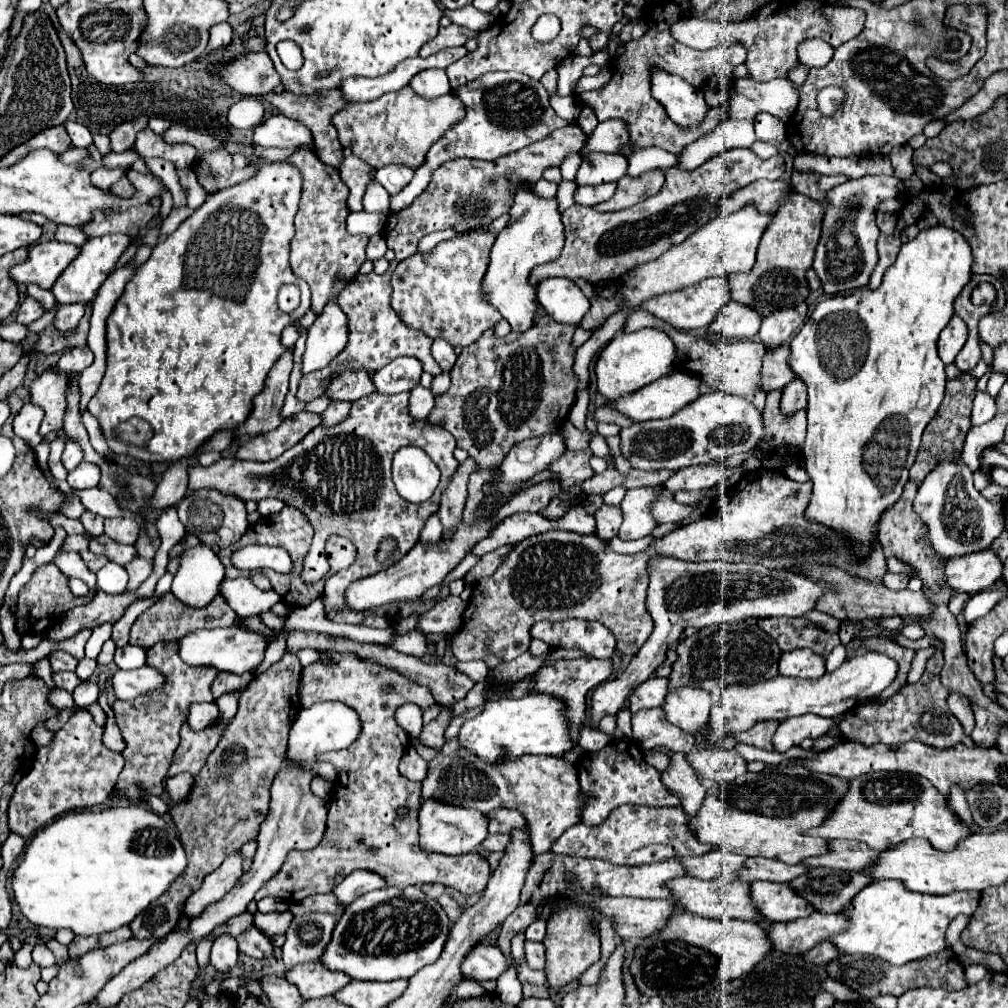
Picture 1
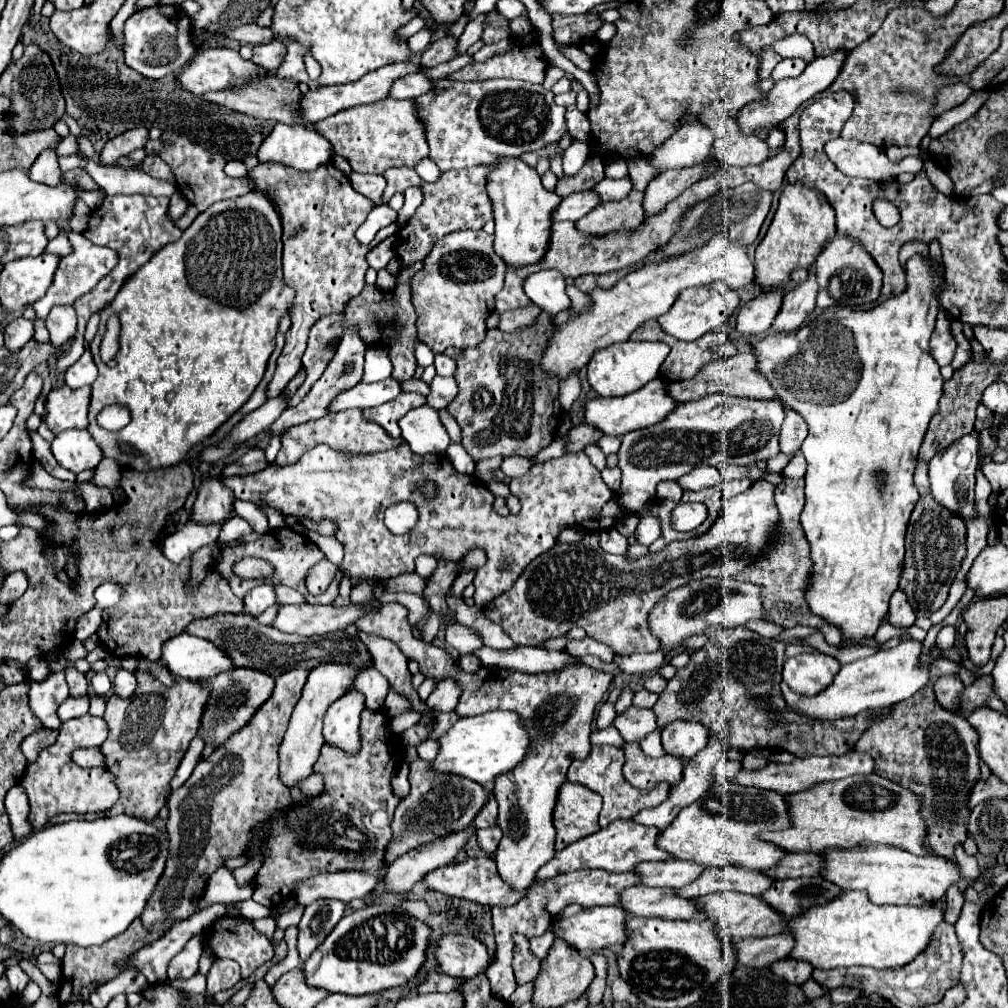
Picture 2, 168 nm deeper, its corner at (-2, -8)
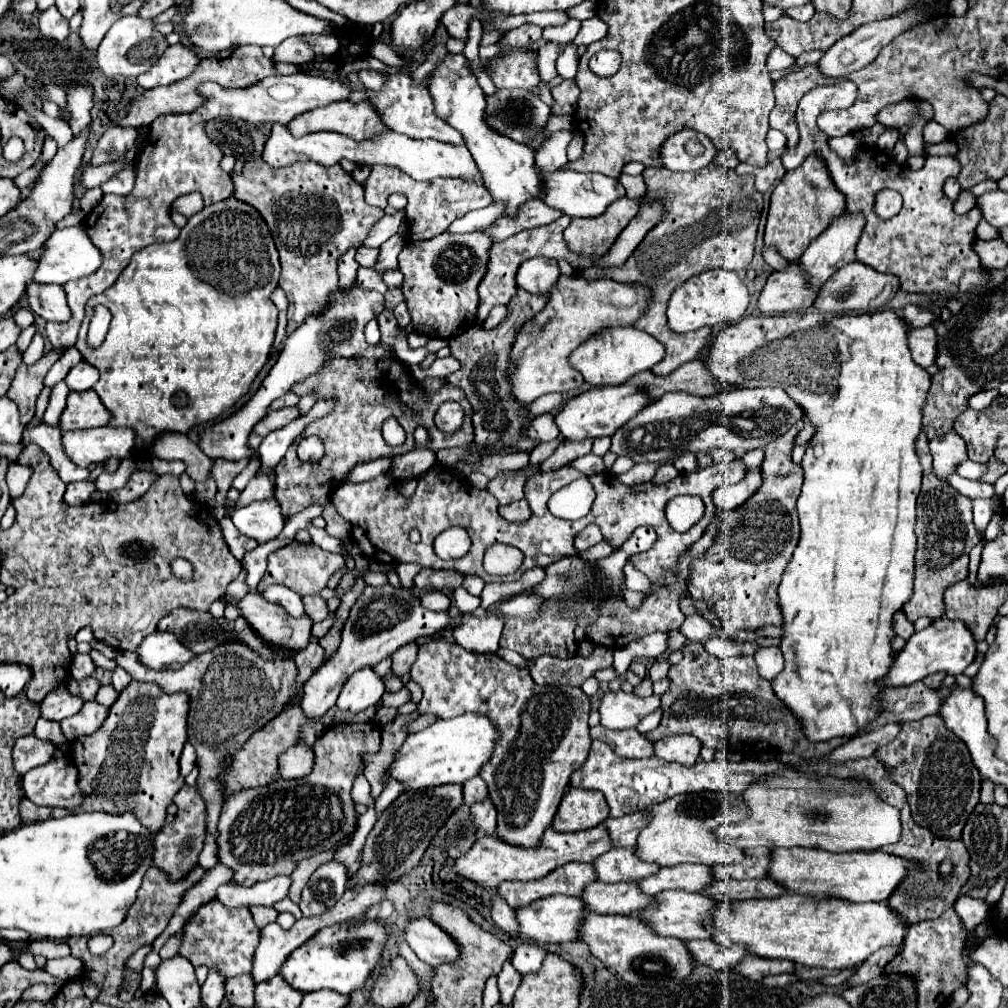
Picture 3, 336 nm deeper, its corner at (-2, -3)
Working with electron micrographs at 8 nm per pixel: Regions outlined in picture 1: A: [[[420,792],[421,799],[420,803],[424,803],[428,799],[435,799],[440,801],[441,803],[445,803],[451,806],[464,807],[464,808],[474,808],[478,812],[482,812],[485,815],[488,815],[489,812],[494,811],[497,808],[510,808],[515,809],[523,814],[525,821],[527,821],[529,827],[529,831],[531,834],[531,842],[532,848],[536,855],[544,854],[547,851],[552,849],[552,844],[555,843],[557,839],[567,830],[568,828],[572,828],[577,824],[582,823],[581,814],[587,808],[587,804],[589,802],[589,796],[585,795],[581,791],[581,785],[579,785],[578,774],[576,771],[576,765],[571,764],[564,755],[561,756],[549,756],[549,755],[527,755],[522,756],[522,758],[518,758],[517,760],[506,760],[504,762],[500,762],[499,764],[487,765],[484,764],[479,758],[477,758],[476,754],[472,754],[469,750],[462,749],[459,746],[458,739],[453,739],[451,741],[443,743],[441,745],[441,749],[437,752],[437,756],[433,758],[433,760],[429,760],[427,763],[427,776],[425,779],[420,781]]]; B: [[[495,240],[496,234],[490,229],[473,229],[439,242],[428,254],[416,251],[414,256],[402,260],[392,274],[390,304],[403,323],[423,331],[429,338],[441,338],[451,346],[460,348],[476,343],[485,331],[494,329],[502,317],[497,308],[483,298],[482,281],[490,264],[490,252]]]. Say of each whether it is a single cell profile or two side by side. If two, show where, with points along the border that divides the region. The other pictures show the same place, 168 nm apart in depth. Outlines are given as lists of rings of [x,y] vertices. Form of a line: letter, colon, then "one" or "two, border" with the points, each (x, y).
A: one
B: one

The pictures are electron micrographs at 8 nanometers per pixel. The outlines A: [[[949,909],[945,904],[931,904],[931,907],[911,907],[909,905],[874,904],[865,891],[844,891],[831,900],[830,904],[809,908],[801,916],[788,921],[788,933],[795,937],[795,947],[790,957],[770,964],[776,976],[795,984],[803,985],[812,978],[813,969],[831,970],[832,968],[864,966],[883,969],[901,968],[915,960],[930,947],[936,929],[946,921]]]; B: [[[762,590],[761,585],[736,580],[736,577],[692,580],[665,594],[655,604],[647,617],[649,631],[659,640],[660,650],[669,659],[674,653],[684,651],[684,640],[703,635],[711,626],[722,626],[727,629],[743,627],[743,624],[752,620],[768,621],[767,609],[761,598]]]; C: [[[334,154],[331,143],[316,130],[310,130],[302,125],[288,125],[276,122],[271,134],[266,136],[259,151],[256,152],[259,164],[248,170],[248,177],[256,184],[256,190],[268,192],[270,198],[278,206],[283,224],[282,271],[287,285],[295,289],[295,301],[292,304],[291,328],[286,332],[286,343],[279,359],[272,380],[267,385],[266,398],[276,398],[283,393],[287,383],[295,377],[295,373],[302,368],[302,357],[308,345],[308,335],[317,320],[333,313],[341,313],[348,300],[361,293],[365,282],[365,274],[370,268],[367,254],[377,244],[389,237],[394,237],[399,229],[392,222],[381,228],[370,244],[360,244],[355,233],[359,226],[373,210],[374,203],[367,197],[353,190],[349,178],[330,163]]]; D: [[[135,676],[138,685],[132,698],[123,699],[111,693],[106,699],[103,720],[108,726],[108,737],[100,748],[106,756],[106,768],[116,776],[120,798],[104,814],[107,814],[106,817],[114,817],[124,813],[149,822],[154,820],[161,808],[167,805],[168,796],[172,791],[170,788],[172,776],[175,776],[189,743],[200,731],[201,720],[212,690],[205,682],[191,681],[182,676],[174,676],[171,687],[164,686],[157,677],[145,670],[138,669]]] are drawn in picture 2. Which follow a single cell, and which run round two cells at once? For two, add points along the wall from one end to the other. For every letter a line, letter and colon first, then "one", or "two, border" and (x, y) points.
A: two, border (790, 957), (804, 959), (814, 968)
B: one
C: two, border (259, 162), (278, 161), (302, 170), (314, 169), (322, 163), (329, 163)
D: one

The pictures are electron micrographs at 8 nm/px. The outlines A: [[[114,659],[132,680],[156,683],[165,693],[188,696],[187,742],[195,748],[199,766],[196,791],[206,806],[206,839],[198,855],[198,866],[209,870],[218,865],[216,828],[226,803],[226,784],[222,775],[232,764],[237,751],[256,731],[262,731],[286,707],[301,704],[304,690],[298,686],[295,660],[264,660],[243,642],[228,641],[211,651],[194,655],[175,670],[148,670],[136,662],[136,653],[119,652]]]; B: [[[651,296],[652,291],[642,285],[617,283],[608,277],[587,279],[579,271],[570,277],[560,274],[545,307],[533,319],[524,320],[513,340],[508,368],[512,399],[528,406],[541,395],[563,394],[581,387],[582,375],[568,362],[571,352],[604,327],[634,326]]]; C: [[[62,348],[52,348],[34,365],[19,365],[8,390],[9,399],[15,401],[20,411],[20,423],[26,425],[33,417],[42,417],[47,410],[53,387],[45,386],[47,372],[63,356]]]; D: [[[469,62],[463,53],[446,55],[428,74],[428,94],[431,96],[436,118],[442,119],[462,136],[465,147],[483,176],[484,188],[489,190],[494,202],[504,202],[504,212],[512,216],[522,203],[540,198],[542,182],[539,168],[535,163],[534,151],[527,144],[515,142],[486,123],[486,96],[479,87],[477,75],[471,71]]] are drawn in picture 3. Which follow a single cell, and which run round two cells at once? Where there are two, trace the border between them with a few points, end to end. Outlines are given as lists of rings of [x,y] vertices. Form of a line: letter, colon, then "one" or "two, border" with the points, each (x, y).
A: one
B: one
C: two, border (46, 386), (36, 397), (34, 416)
D: one

